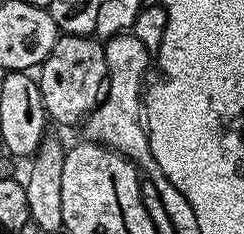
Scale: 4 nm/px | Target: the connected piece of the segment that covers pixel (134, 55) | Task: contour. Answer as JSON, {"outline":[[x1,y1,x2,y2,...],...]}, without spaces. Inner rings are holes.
{"outline":[[131,31,108,38,104,46,109,80,103,100,83,122,84,136,98,145,105,145,116,153,122,153,127,160,132,161,148,181,155,183,155,191,159,191,163,207,171,207,169,193,175,191,169,187,171,179,163,175,163,167,159,167,159,163,155,163,155,155,151,155,149,131,143,120,143,86,147,81,145,72,149,65,151,69,151,54]]}

